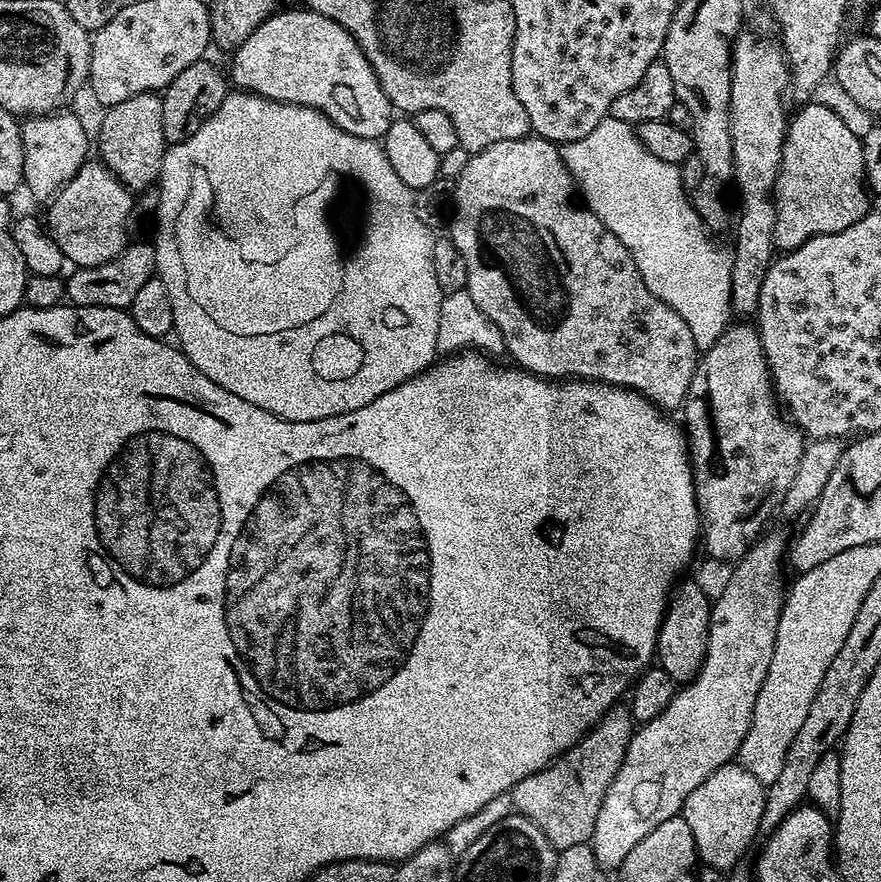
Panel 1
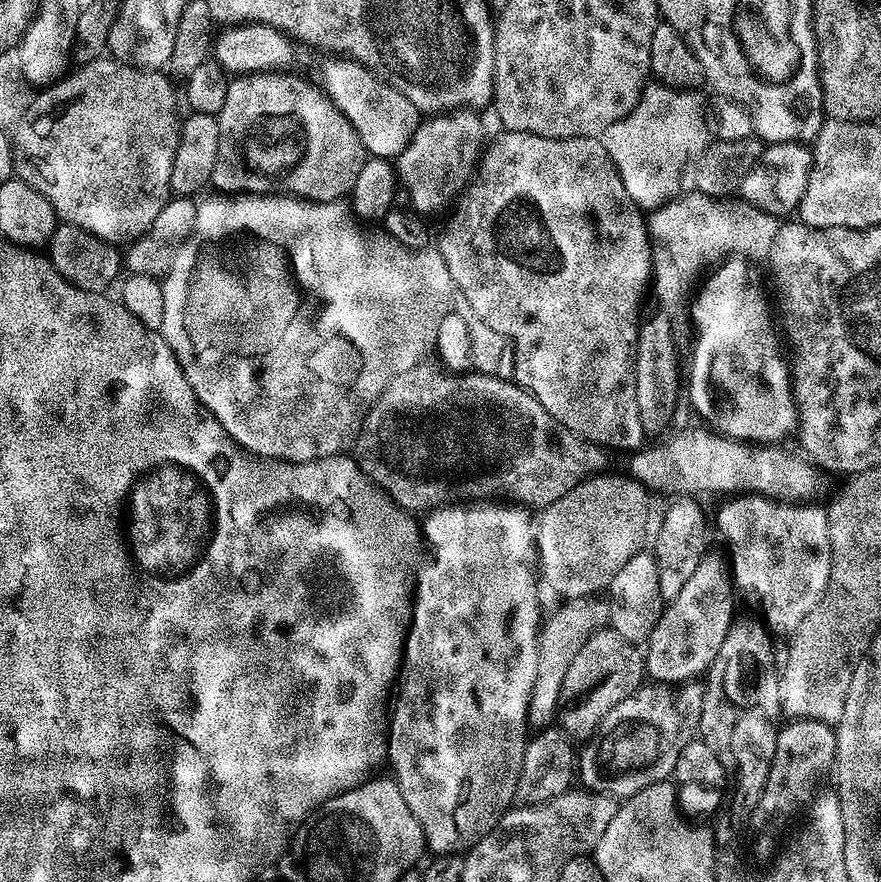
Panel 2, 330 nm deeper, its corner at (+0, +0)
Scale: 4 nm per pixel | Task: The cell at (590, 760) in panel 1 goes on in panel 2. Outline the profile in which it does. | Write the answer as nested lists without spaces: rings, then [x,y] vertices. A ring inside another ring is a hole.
[[[601,630],[595,632],[578,650],[574,662],[570,662],[570,670],[566,670],[566,679],[562,681],[562,690],[558,694],[555,723],[559,731],[569,741],[587,741],[596,732],[597,726],[630,694],[641,687],[646,680],[644,658],[639,647],[624,640],[617,632]]]

